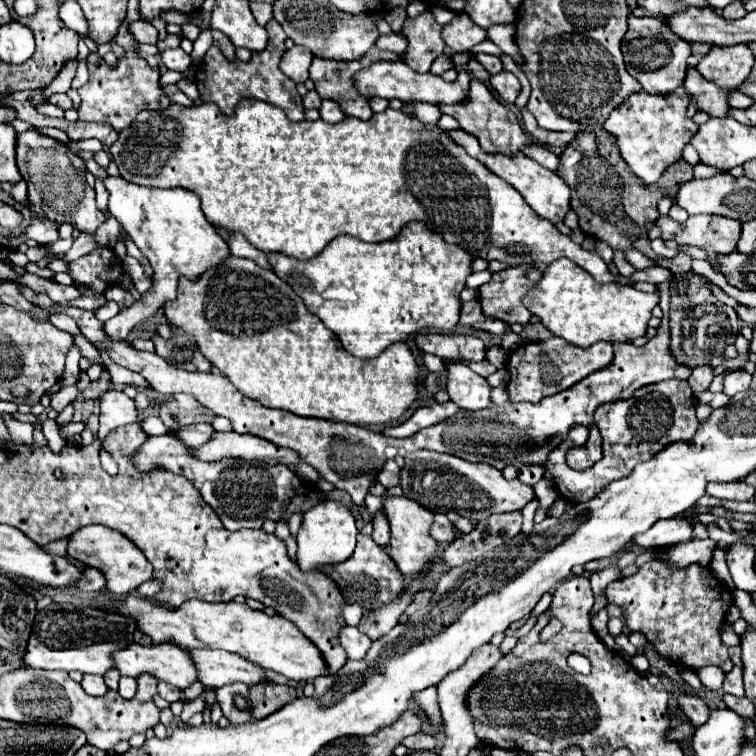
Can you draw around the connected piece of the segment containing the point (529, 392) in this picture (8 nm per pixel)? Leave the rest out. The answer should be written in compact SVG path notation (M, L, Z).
M551 337L541 343L523 343L511 353L509 365L507 365L511 371L509 373L511 379L507 385L509 401L511 403L519 403L519 401L537 403L543 397L555 395L555 393L579 383L587 375L591 375L599 369L605 369L611 361L613 361L613 345L609 345L609 343L597 343L595 347L589 347L589 349L573 347L571 343L567 343L561 337Z

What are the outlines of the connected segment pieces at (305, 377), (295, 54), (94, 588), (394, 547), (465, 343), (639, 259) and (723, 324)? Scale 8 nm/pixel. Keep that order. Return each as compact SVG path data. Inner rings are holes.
M229 257L219 269L209 269L199 281L191 283L187 279L179 281L179 295L175 301L167 301L165 303L165 317L169 319L169 323L177 329L183 329L185 333L193 335L201 353L213 363L213 367L217 367L225 377L229 377L229 381L249 399L259 401L265 407L273 407L273 409L285 409L293 415L299 417L315 417L315 419L327 419L327 421L337 421L337 423L353 423L353 425L387 425L391 421L397 421L417 399L419 391L417 391L417 383L419 383L419 365L409 349L407 343L395 343L393 347L389 347L387 351L383 351L379 357L375 359L357 359L353 355L349 355L343 347L341 341L337 339L337 335L333 331L329 331L321 319L317 315L313 315L305 303L299 299L297 293L291 291L291 287L281 281L273 271L269 269L259 269L257 263L253 263L251 259L243 259L243 257Z
M293 45L281 59L281 71L293 79L295 83L305 83L309 79L309 65L313 61L313 53L301 45Z
M85 567L85 575L81 575L81 583L75 583L77 589L81 591L91 591L91 593L99 593L105 589L105 577L91 567Z
M385 497L383 513L391 527L391 543L387 549L389 557L395 561L395 565L407 579L413 579L427 563L435 561L439 551L439 543L429 535L433 513L421 507L419 503L413 503L413 499L405 499L405 497Z
M427 333L417 335L417 345L421 351L437 355L445 361L483 361L485 343L473 335L443 335Z
M632 247L625 253L626 259L631 263L636 270L638 270L638 264L653 264L656 265L651 259L643 255L636 248Z
M689 271L685 275L675 275L671 281L671 313L669 313L669 327L671 327L671 355L677 363L685 367L701 367L709 365L713 357L719 357L727 345L735 343L735 337L741 333L739 319L731 311L731 307L721 305L711 289L705 283L707 279Z

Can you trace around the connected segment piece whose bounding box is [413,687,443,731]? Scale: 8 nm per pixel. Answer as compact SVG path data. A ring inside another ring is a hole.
M429 687L425 691L417 691L417 695L413 695L413 699L421 707L421 711L427 715L431 727L437 729L437 731L443 731L441 711L437 707L437 687Z

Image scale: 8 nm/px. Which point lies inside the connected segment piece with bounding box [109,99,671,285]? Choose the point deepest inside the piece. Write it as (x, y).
(289, 187)

